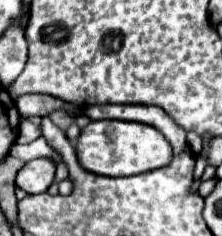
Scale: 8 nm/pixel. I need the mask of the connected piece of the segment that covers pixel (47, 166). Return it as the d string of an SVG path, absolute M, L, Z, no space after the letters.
M36 158L36 160L26 162L20 168L20 172L16 176L16 184L28 194L42 194L54 182L54 174L56 174L56 162L54 160Z

